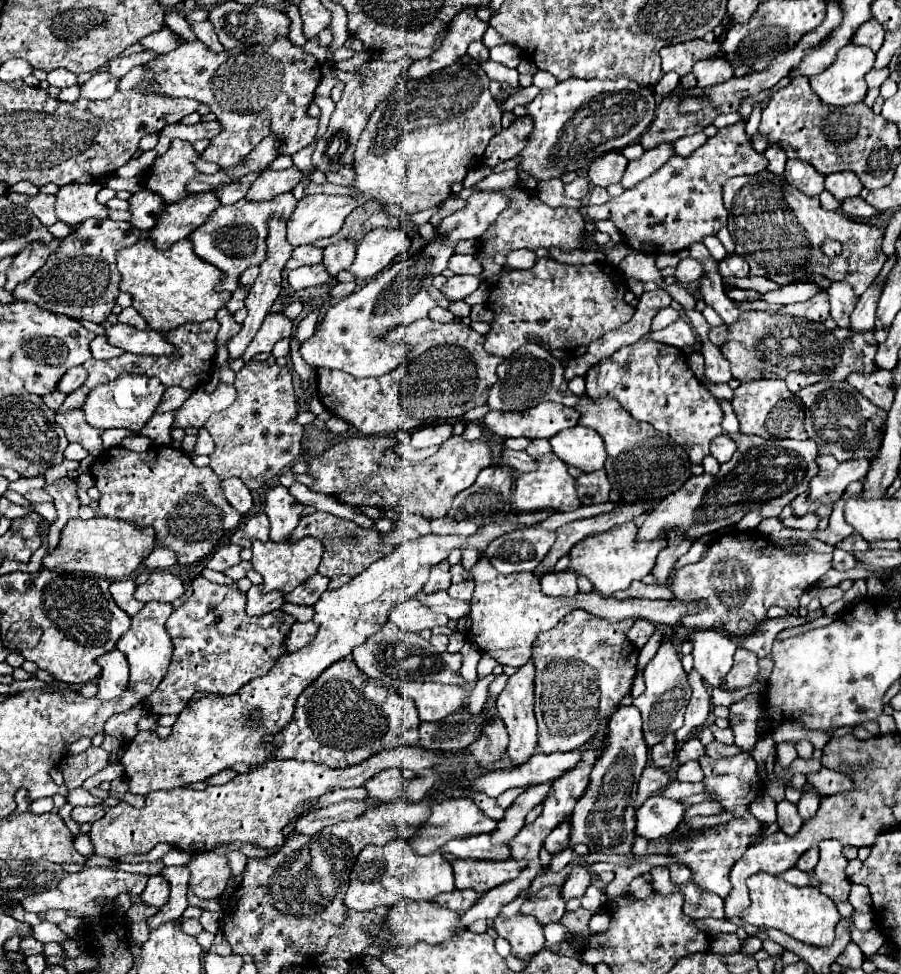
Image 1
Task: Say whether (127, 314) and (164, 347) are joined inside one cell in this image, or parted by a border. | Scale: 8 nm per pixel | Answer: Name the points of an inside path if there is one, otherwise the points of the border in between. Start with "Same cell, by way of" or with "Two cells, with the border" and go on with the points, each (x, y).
Two cells, with the border (119, 321), (122, 324), (133, 326), (134, 328), (136, 328), (136, 330), (144, 331), (149, 329)

